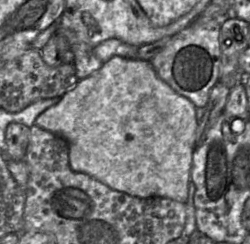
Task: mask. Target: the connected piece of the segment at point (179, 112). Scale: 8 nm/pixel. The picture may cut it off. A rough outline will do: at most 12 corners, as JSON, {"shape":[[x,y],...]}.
{"shape":[[120,56],[35,125],[73,169],[188,199],[196,107]]}

